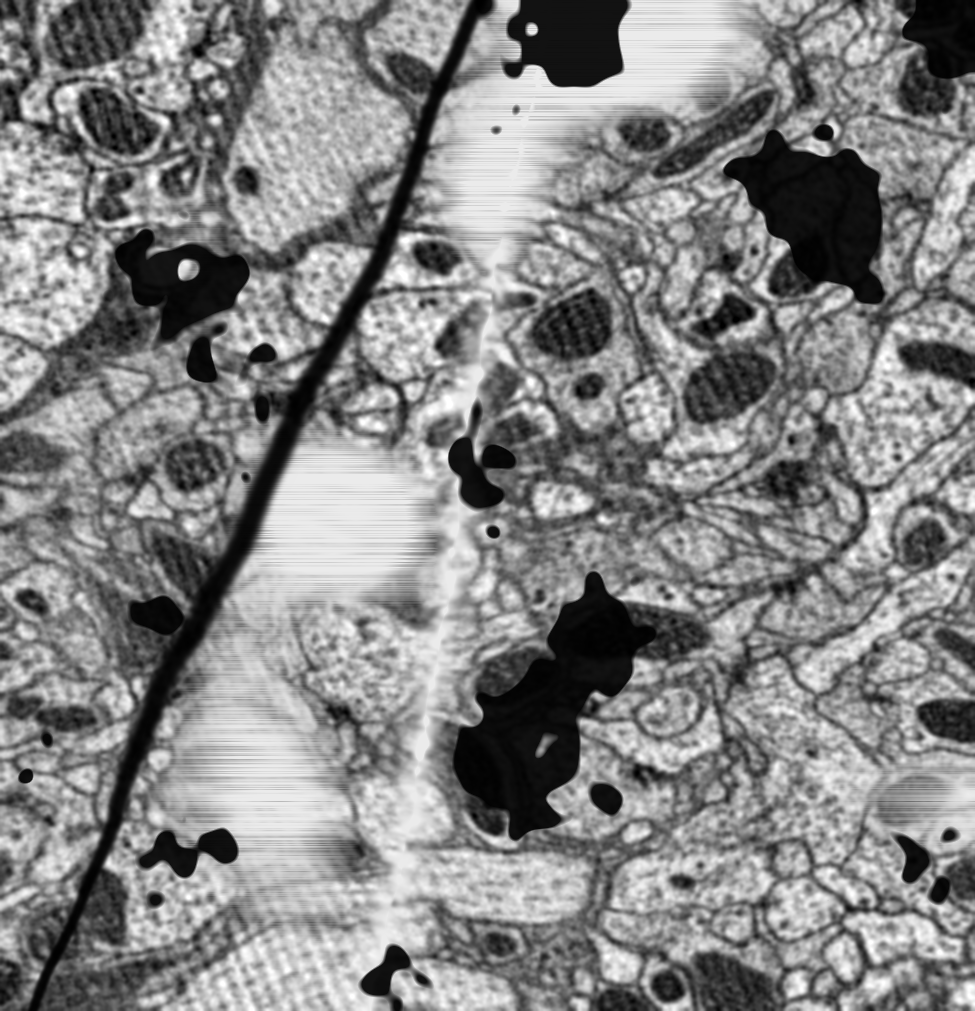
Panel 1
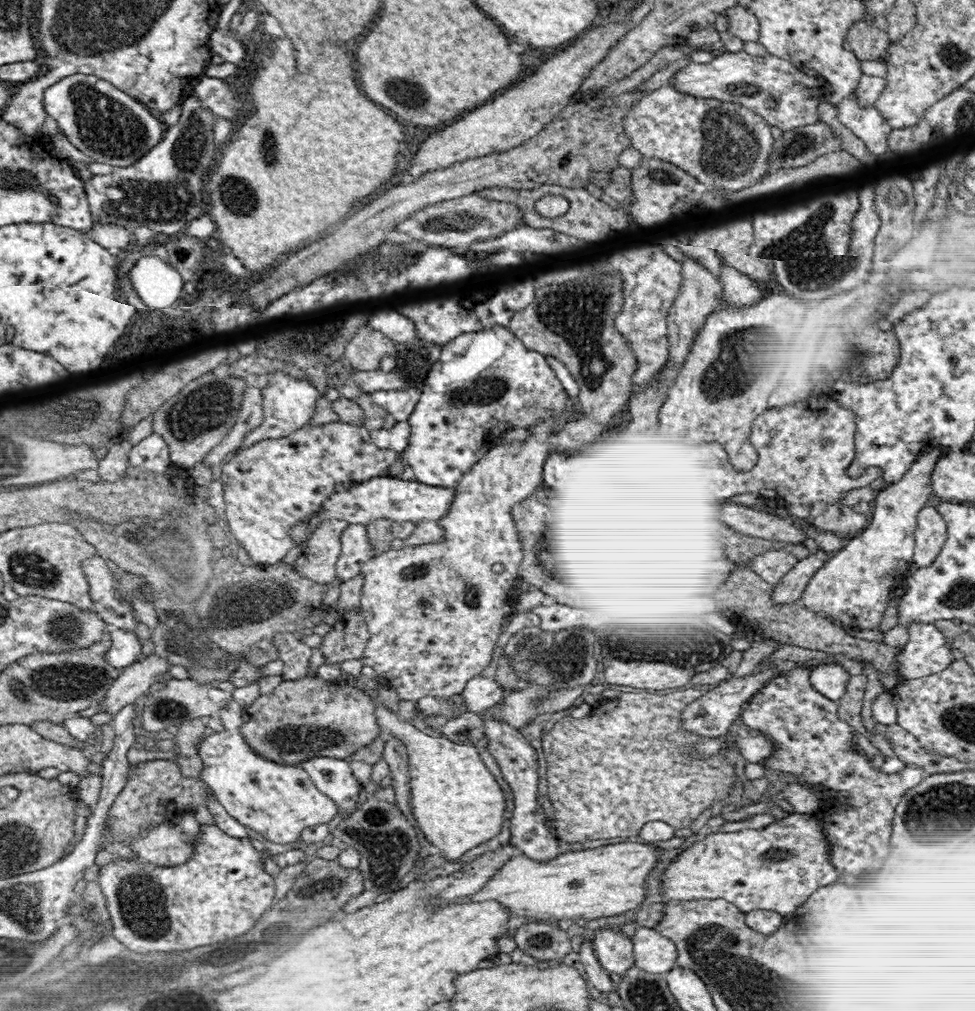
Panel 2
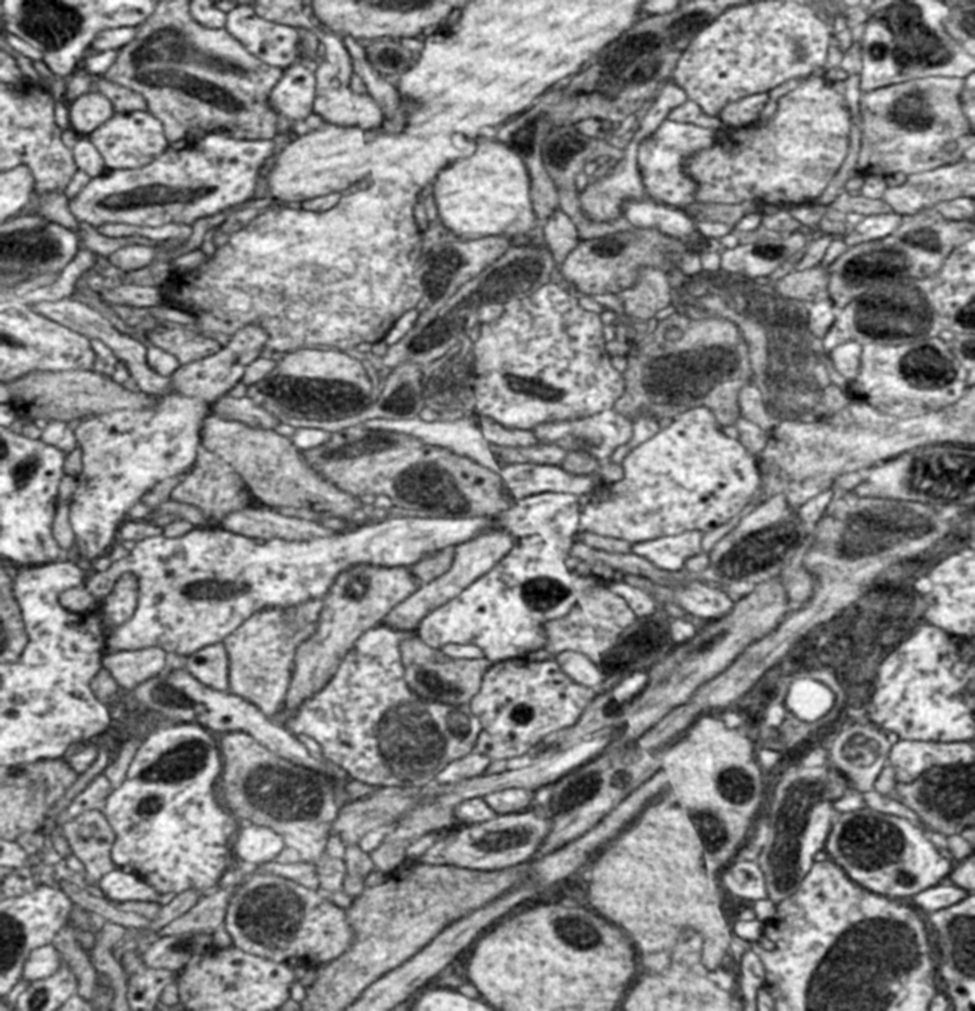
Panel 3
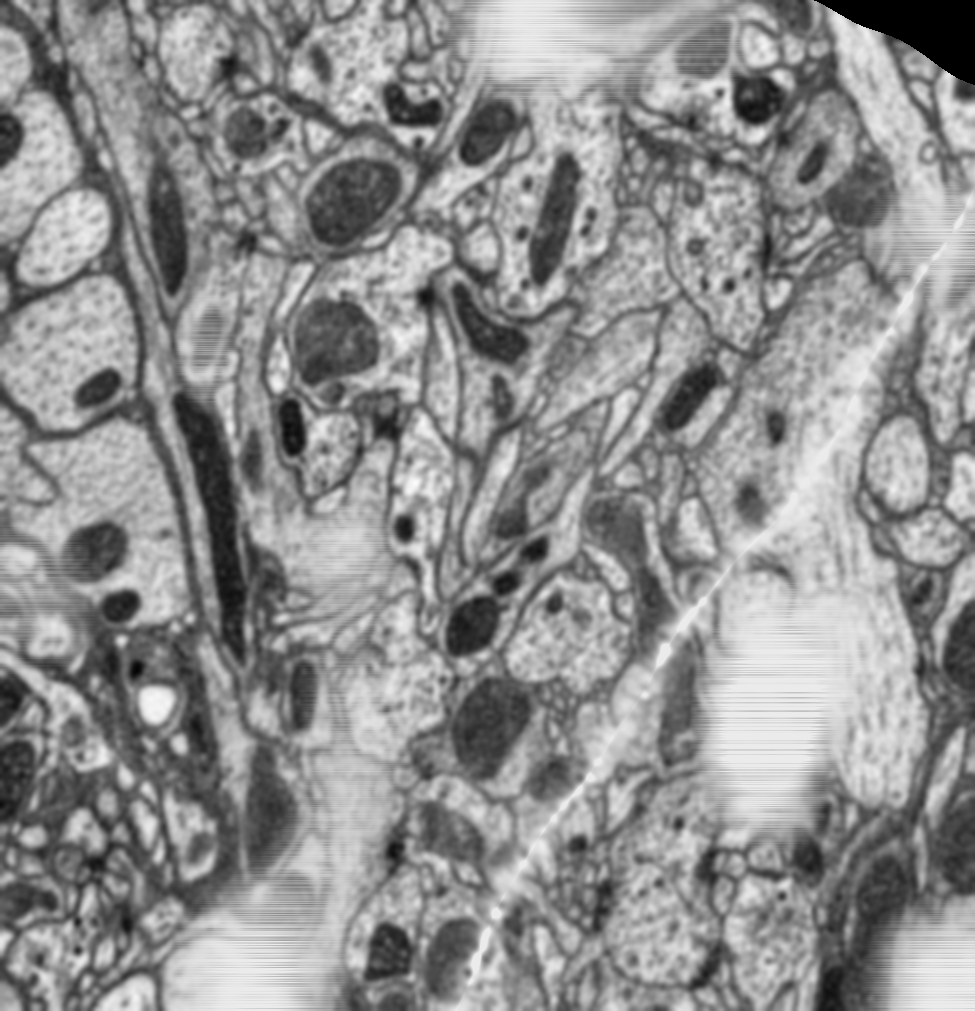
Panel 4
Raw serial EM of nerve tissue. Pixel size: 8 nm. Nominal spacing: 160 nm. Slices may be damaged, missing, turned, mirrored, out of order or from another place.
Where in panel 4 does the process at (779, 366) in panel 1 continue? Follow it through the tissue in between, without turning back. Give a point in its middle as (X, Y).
(480, 248)

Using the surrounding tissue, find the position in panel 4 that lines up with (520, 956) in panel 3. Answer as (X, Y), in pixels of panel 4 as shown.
(86, 339)

